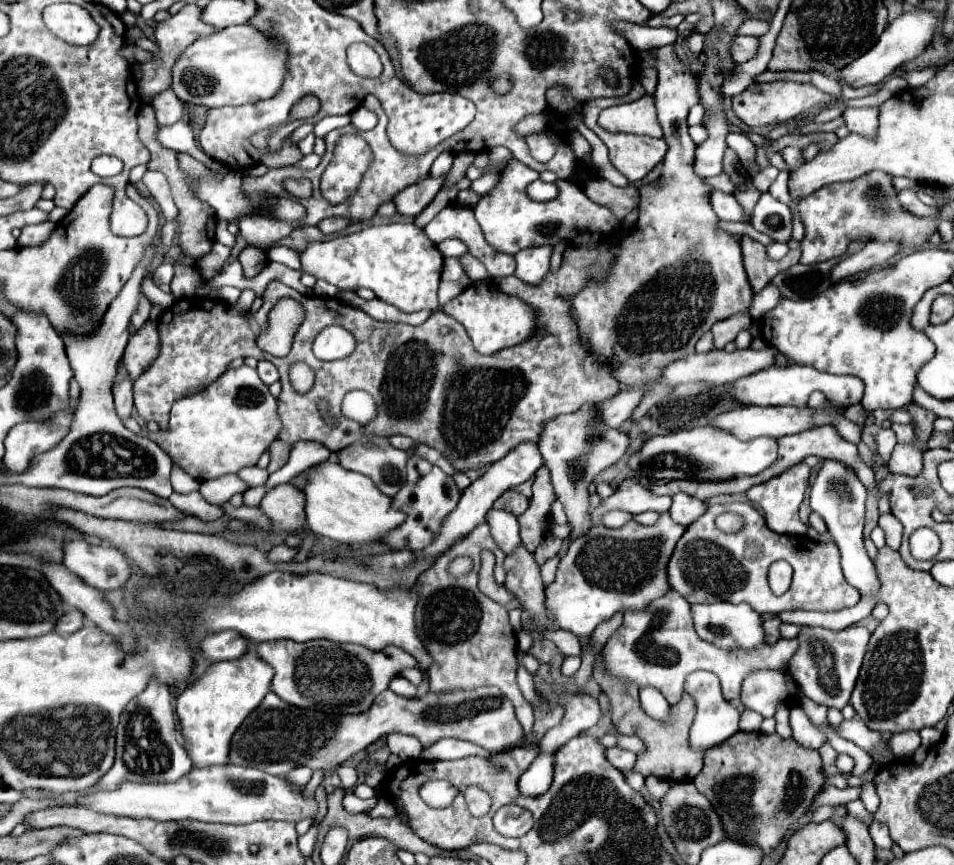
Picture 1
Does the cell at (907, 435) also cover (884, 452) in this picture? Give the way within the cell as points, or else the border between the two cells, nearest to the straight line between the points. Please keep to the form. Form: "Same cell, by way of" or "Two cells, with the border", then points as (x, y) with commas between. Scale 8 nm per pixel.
Two cells, with the border (892, 427), (894, 433), (896, 434), (897, 444)

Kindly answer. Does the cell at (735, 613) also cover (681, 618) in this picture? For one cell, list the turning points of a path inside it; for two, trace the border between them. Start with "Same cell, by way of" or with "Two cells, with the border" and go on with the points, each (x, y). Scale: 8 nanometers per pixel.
Two cells, with the border (692, 605), (695, 630), (705, 642), (710, 642), (712, 645), (717, 646), (717, 648), (725, 650), (751, 650)

